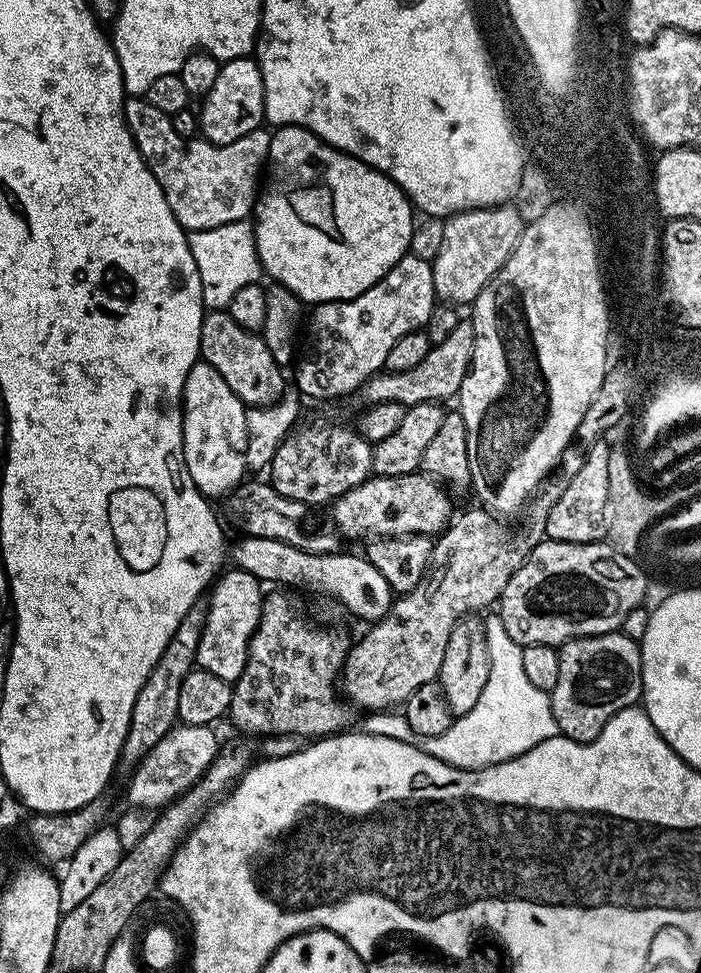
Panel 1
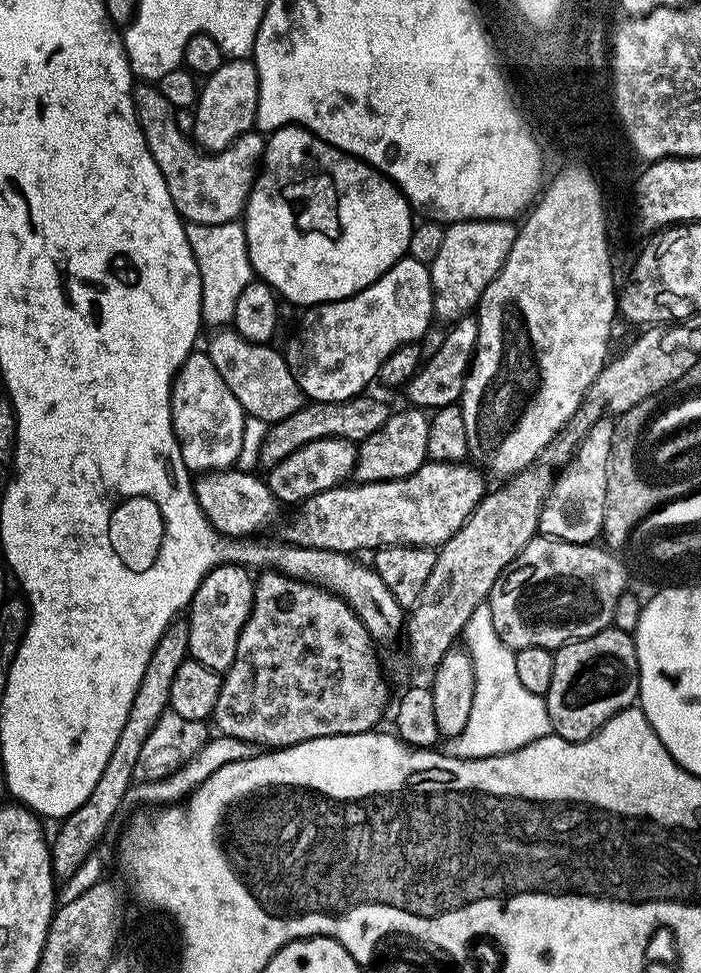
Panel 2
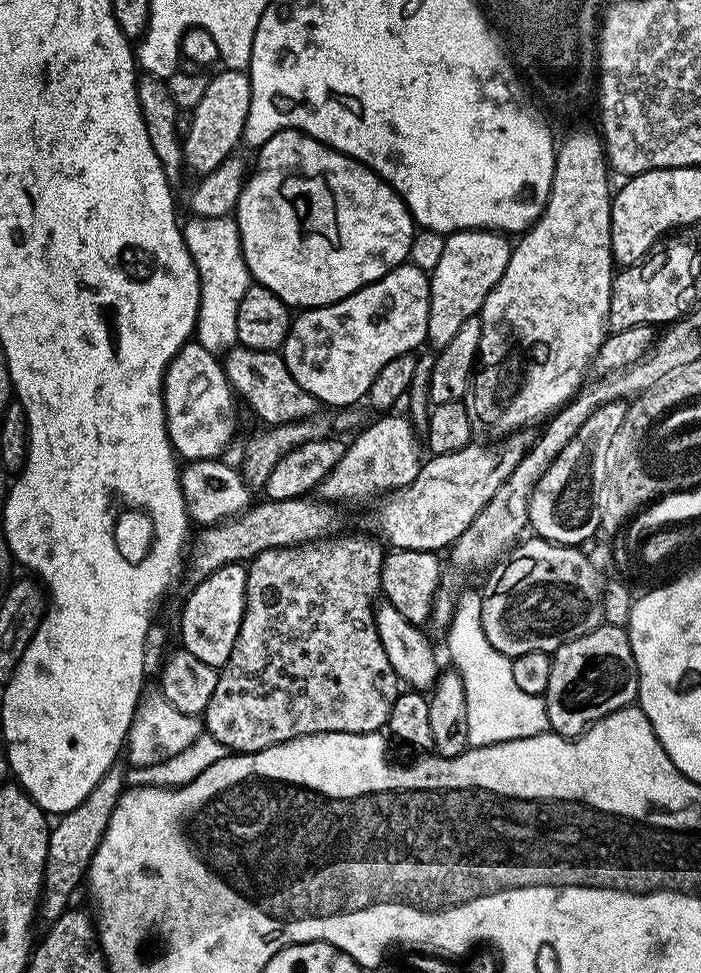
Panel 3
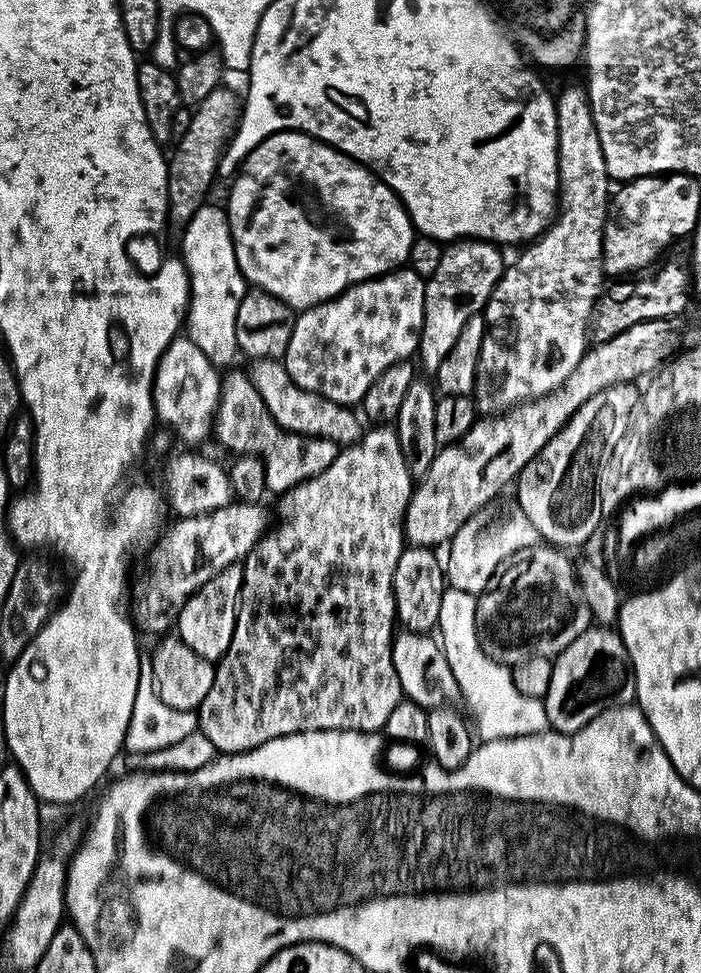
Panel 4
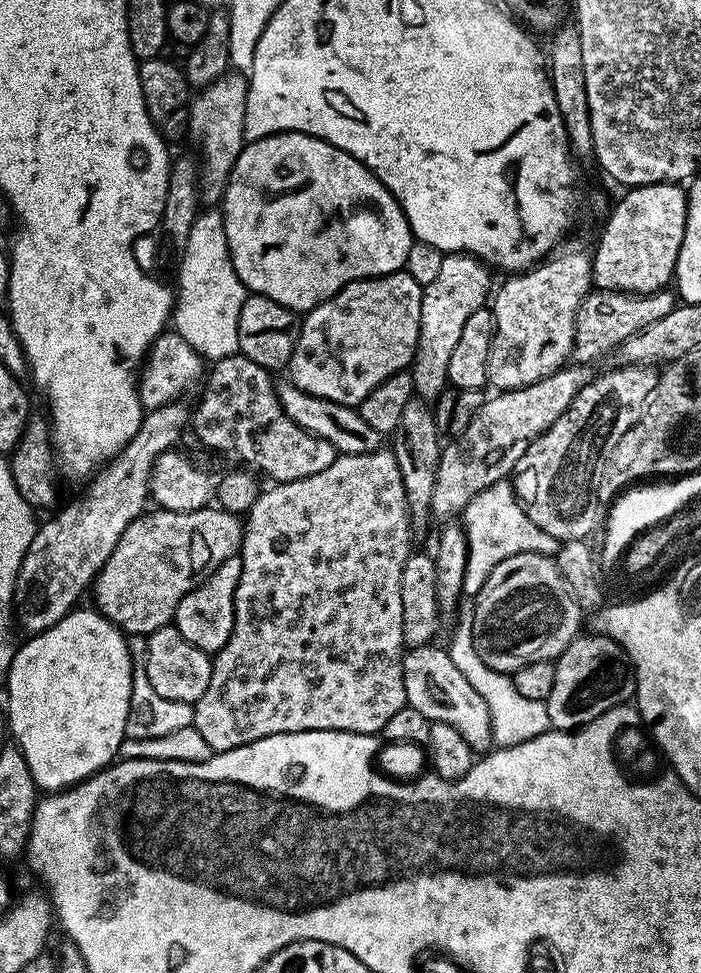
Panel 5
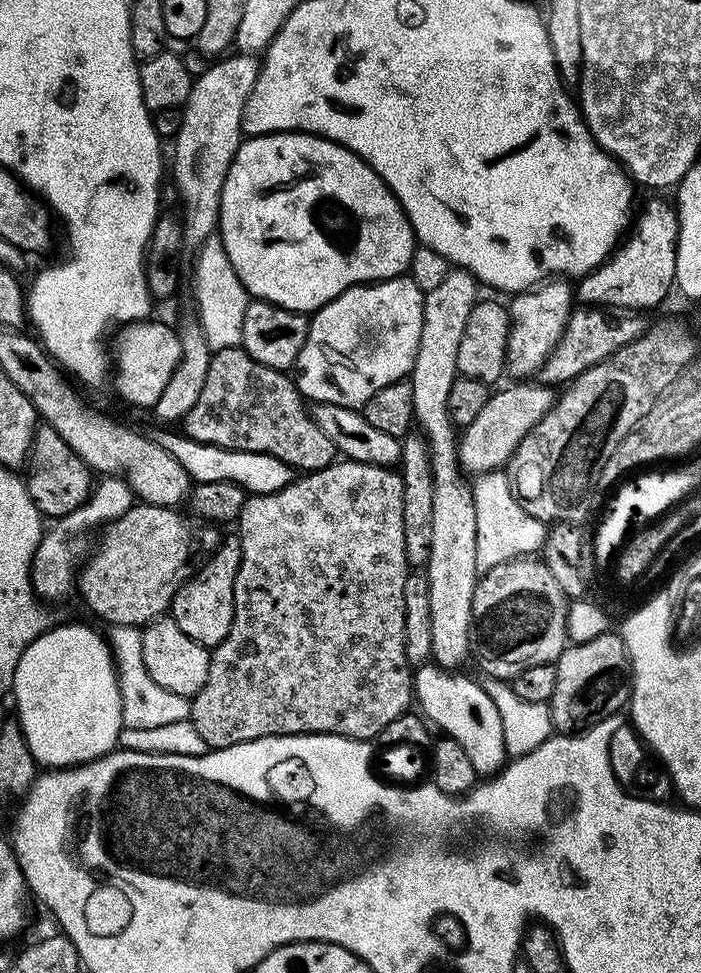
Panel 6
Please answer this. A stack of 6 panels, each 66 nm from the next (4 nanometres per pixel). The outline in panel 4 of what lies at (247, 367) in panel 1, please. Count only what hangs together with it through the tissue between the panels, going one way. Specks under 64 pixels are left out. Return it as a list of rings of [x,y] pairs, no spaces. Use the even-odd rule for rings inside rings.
[[[252,360],[250,366],[252,369],[247,369],[246,376],[250,381],[250,387],[255,395],[260,397],[260,402],[265,413],[268,412],[273,423],[283,428],[286,432],[297,432],[300,436],[309,438],[323,438],[331,440],[337,446],[347,446],[358,442],[360,437],[364,435],[365,425],[360,425],[361,417],[355,416],[353,409],[346,404],[338,402],[330,402],[330,398],[322,398],[322,394],[314,394],[310,390],[302,390],[302,386],[298,386],[294,382],[294,378],[290,378],[290,374],[286,370],[286,366],[279,360]]]

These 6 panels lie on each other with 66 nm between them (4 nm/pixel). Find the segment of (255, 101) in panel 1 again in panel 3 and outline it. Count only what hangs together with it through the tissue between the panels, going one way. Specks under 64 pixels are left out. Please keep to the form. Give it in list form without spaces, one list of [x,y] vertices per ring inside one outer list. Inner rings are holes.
[[[220,70],[220,73],[213,75],[209,79],[208,85],[206,86],[206,92],[202,96],[202,100],[198,102],[196,108],[192,110],[192,121],[190,122],[190,134],[186,134],[182,137],[182,151],[184,153],[184,164],[195,174],[207,174],[220,167],[229,156],[233,155],[237,151],[236,147],[241,147],[242,141],[244,139],[244,127],[246,126],[246,118],[250,114],[250,98],[252,97],[252,83],[248,80],[247,71],[244,70]]]

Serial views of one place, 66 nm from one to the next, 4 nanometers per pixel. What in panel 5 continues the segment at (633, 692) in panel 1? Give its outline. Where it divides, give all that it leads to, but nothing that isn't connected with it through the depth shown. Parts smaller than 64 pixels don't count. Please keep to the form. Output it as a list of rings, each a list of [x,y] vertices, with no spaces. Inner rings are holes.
[[[577,635],[555,661],[554,690],[547,698],[549,722],[556,730],[579,730],[606,710],[627,705],[636,695],[636,670],[622,645],[609,636]]]

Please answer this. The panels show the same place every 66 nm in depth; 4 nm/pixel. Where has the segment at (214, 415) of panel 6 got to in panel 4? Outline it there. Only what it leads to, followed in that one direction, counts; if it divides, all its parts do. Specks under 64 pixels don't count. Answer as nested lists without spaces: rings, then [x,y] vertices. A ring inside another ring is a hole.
[[[243,371],[223,373],[220,382],[220,404],[216,408],[214,421],[214,440],[224,448],[229,448],[232,454],[259,456],[264,461],[266,486],[268,492],[283,494],[322,474],[330,462],[334,462],[338,448],[331,440],[300,436],[297,432],[286,432],[273,422],[260,424],[262,405],[260,397],[255,395],[251,387],[246,386],[246,376]]]

